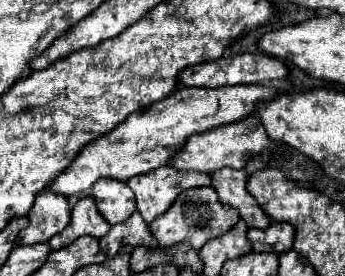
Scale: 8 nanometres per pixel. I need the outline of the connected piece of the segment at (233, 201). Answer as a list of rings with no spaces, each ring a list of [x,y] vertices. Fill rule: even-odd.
[[[225,167],[225,169],[213,171],[209,175],[211,175],[211,187],[217,191],[219,201],[227,209],[237,209],[241,219],[249,227],[265,229],[271,223],[271,219],[259,207],[255,197],[249,195],[249,191],[247,191],[247,173],[243,169],[237,171],[237,169]]]

